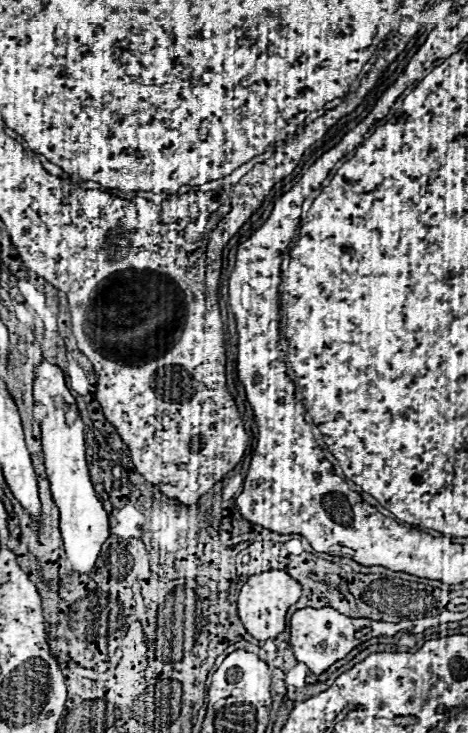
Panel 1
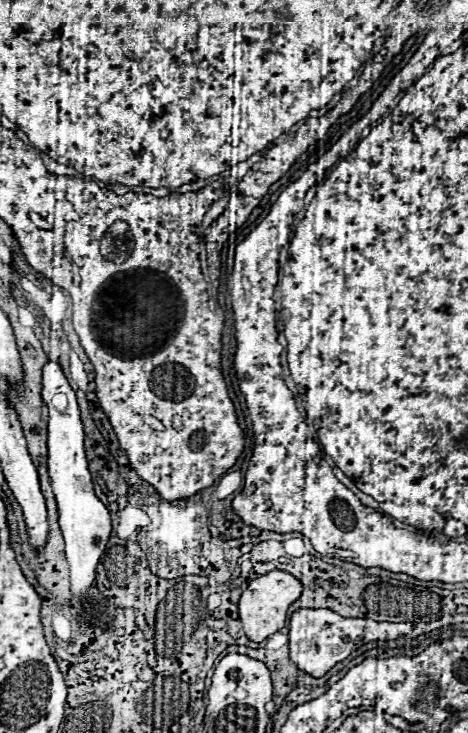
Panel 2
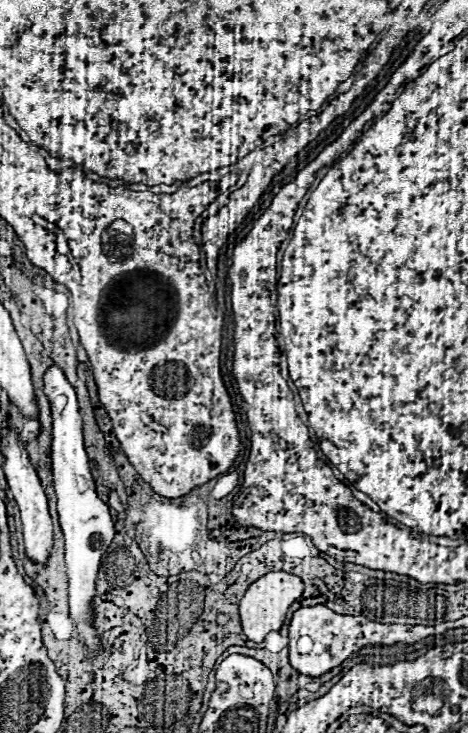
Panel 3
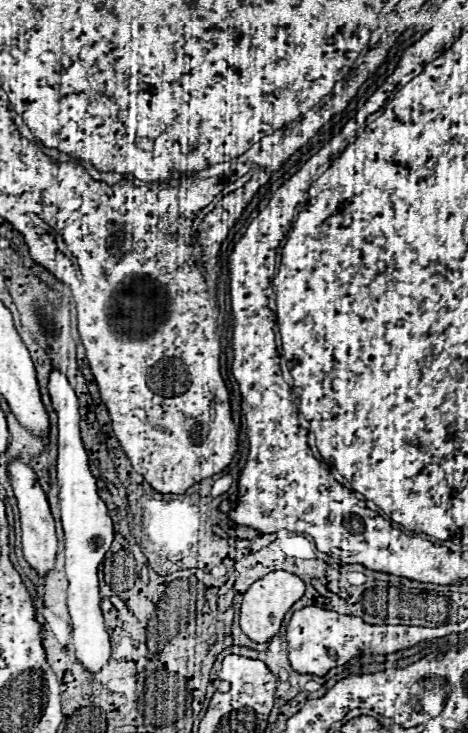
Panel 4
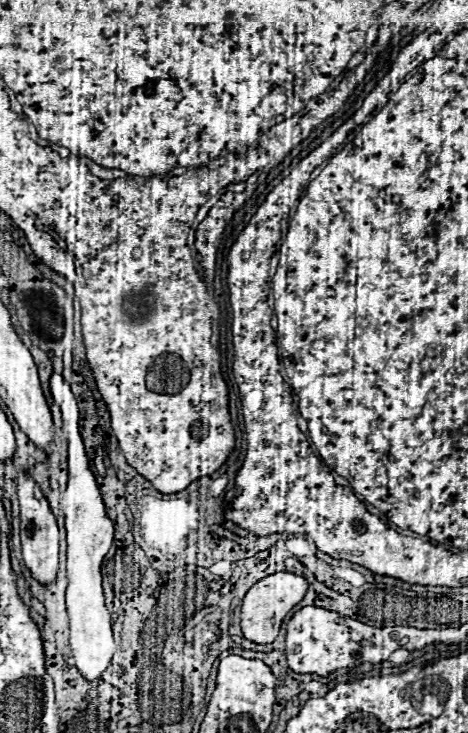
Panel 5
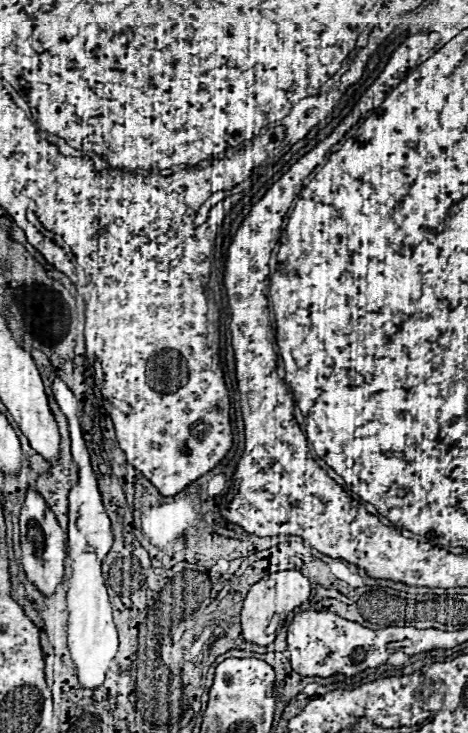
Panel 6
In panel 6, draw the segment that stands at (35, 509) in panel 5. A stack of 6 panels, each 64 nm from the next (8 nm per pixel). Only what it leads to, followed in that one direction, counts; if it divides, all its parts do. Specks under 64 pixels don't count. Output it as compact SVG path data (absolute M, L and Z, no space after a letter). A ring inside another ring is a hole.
M28 486L24 492L24 504L20 512L20 542L22 542L22 566L28 580L40 588L42 594L54 594L58 582L64 574L64 542L62 528L54 516L54 512L46 506L44 498Z

